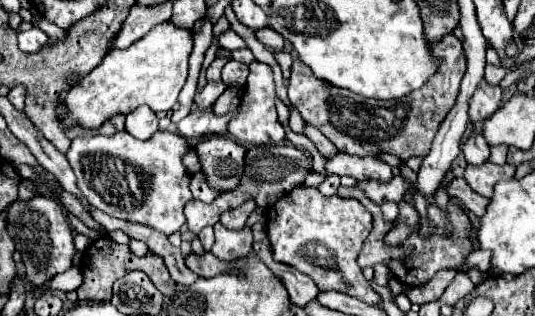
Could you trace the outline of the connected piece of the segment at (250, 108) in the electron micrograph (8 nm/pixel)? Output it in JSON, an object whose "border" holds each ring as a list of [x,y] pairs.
{"border":[[[252,62],[250,76],[246,80],[246,88],[242,94],[242,102],[236,116],[228,124],[228,134],[252,146],[276,145],[283,141],[286,137],[285,128],[278,122],[274,98],[276,98],[276,92],[274,92],[274,78],[272,78],[270,66],[262,62]]]}

